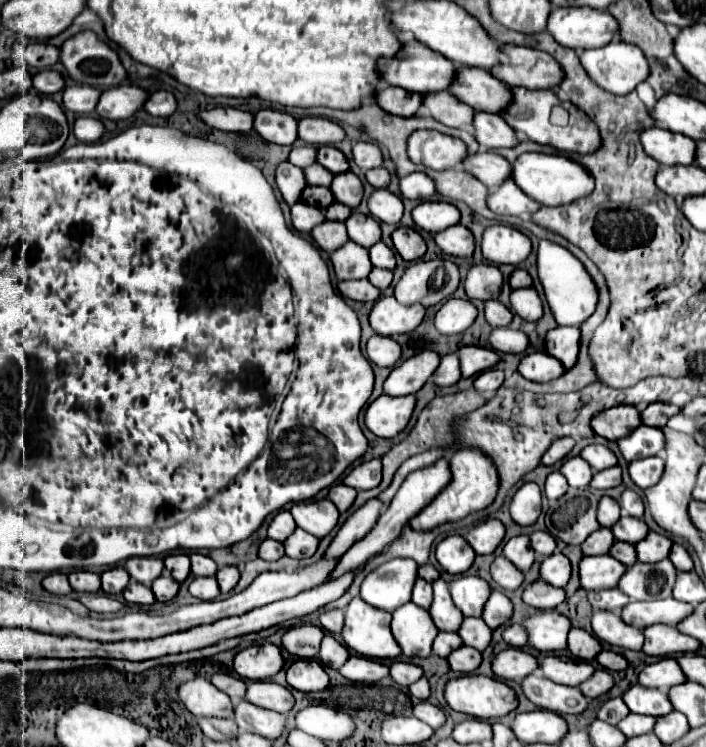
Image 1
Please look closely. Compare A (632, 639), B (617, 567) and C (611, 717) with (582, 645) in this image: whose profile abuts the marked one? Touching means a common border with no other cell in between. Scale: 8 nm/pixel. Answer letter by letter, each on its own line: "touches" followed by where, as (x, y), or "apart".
A: touches (595, 636)
B: apart
C: apart

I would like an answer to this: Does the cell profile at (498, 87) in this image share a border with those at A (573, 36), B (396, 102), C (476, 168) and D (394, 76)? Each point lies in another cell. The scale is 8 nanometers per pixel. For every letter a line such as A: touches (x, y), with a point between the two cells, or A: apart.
A: apart
B: apart
C: apart
D: touches (453, 78)

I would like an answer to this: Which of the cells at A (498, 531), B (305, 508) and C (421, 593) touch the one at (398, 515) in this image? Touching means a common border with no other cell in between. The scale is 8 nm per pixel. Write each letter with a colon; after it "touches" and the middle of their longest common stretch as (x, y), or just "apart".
A: apart
B: apart
C: apart

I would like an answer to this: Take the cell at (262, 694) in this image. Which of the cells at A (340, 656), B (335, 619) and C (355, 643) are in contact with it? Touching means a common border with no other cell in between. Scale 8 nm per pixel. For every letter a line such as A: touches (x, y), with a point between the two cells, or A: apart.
A: apart
B: apart
C: apart

